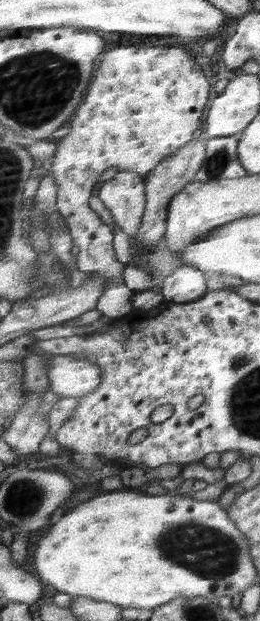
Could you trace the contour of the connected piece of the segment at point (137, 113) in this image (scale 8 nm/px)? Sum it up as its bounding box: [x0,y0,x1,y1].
[52,45,211,319]

